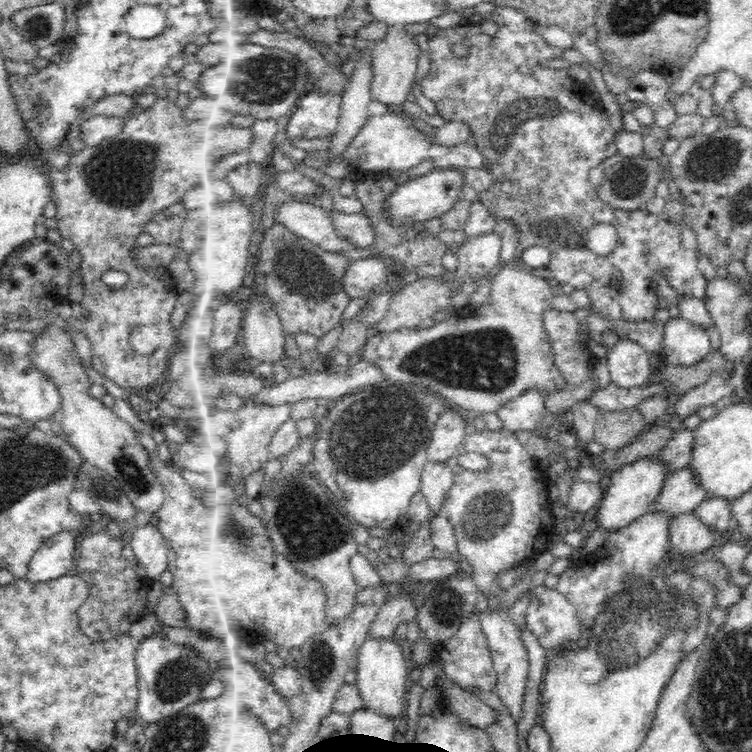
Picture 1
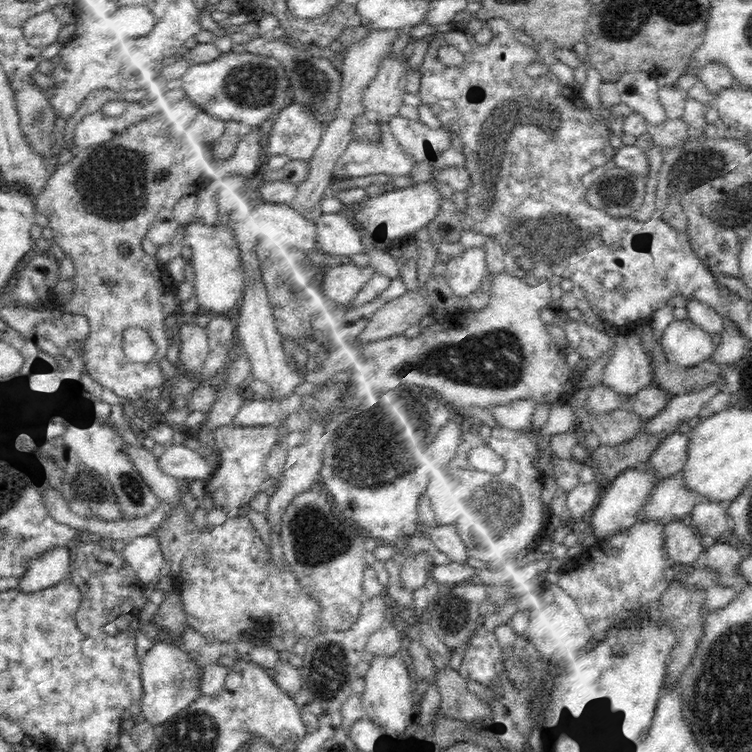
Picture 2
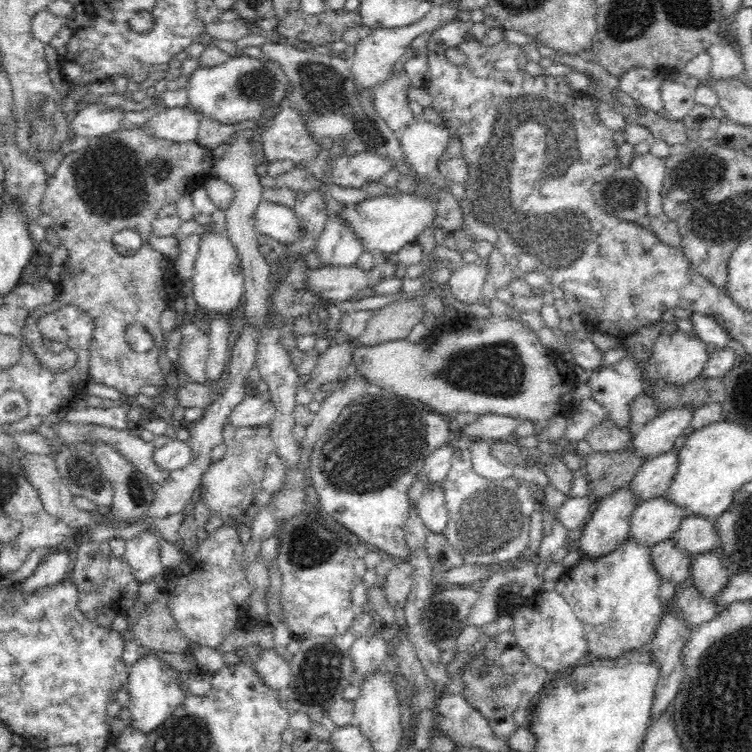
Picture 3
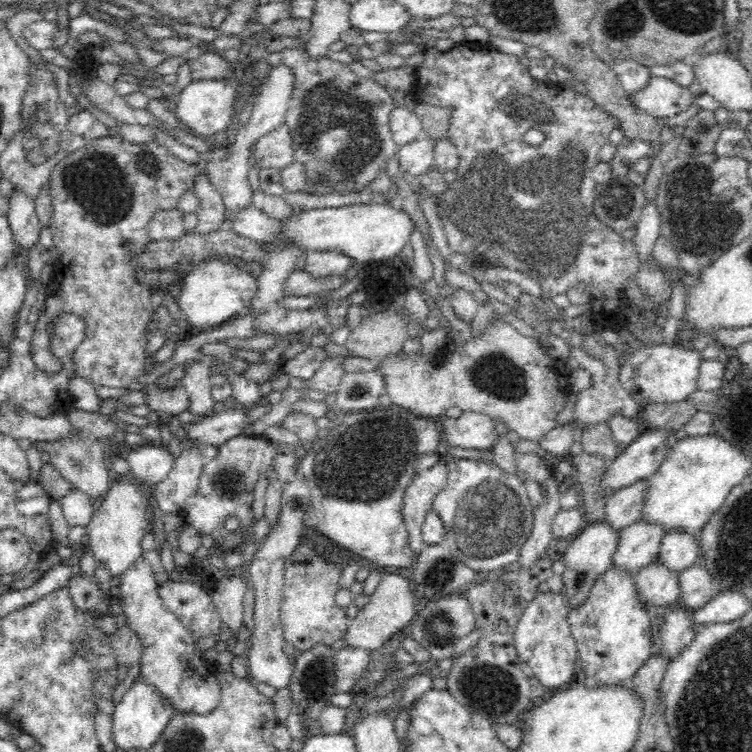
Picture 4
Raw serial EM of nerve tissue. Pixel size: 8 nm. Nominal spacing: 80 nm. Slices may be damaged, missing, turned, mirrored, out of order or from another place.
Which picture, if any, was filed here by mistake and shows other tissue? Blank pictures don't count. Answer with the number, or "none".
none

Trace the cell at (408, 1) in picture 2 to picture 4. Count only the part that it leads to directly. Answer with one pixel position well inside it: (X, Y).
(383, 13)

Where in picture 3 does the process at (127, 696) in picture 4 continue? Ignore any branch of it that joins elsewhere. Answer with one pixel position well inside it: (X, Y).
(154, 688)

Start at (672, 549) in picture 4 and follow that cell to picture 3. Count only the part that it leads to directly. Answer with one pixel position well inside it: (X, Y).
(698, 535)

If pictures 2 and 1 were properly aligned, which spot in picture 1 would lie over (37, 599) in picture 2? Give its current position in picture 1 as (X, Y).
(40, 595)

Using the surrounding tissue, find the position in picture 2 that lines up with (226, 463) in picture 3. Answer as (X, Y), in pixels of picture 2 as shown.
(223, 470)

